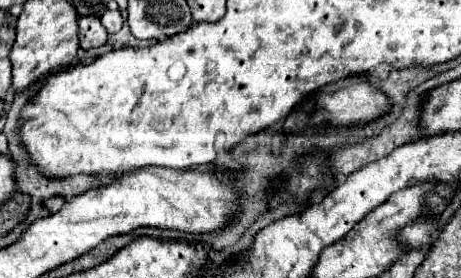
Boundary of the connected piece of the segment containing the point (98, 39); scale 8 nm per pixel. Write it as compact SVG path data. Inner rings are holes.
M80 17L78 21L78 37L80 37L80 47L82 49L92 49L92 47L102 47L108 41L108 33L100 23L100 17Z

